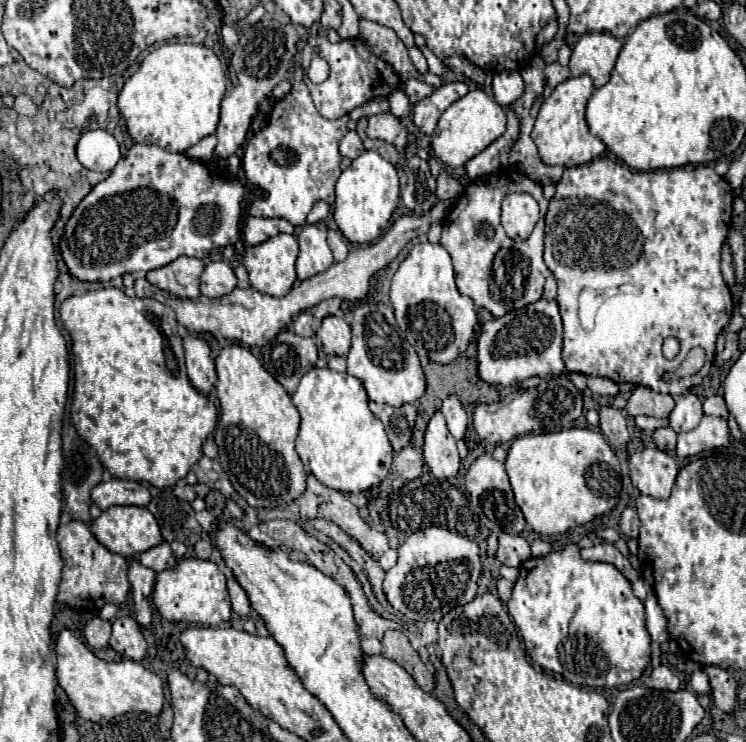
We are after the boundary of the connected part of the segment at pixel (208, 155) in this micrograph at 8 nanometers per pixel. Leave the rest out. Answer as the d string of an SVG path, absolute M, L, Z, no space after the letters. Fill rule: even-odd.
M211 134L211 136L203 138L197 146L191 146L191 148L187 150L187 156L189 156L189 158L197 158L197 160L201 160L201 162L211 162L211 160L213 160L213 150L215 150L215 146L217 146L217 136Z

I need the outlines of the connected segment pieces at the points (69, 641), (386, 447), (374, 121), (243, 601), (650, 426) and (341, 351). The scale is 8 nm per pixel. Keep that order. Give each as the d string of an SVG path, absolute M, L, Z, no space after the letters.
M61 630L55 642L55 656L57 656L57 682L65 690L67 698L71 700L77 716L83 720L105 724L113 716L125 712L149 712L159 714L163 708L163 680L145 670L135 660L121 660L121 662L103 662L95 654L87 650L87 646L75 638L71 630Z
M311 368L299 382L293 394L293 404L301 414L301 428L297 436L297 454L303 466L325 486L343 494L365 492L387 476L395 450L381 426L367 406L367 394L361 380L347 372L333 372L329 368Z
M387 112L387 114L379 114L379 116L371 116L371 118L369 118L367 136L369 136L369 138L385 140L385 142L393 144L399 152L405 150L407 140L409 140L407 128L405 128L393 114L389 114L389 112Z
M229 578L229 580L227 580L227 588L229 588L233 612L239 614L239 616L249 616L249 614L251 614L251 606L249 606L249 598L247 598L245 590L237 584L235 578Z
M638 416L635 418L637 427L644 431L654 431L662 425L669 425L668 418L657 419L654 417Z
M327 316L315 334L315 342L327 356L347 356L351 348L351 328L345 318Z

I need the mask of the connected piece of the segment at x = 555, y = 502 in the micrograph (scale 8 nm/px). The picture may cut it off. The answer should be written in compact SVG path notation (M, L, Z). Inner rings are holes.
M571 428L547 434L525 434L507 452L507 474L525 522L537 534L563 534L613 510L621 492L621 468L601 432Z

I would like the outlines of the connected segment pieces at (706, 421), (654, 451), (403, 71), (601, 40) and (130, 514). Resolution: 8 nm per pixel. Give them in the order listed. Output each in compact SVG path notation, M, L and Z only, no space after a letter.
M703 416L699 426L691 432L677 434L677 456L687 458L705 450L729 446L727 420L719 416Z
M645 448L629 458L633 486L653 498L669 498L679 466L673 456L659 448Z
M359 20L359 38L365 40L369 46L373 46L377 54L385 54L385 58L389 58L389 62L393 62L395 70L401 74L401 80L409 80L409 78L421 80L423 78L417 72L417 68L411 64L405 44L397 38L393 30L379 26L375 22L369 22L369 20Z
M603 32L583 34L571 52L571 62L569 62L571 76L587 74L593 78L595 88L605 86L609 82L611 70L617 62L621 48L623 42L619 42L609 34Z
M111 506L109 510L101 512L101 516L91 526L91 530L93 530L95 538L105 548L109 548L111 552L121 554L125 558L137 556L137 554L141 554L145 550L151 550L151 548L155 548L163 542L155 516L147 508L141 508L141 506Z

